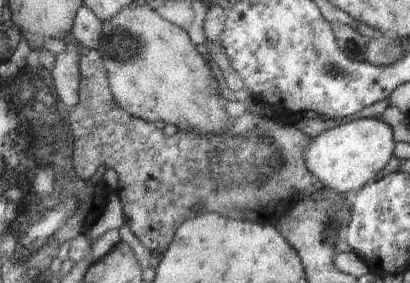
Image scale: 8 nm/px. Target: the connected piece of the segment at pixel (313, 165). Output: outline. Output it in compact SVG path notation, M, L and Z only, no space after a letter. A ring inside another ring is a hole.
M378 118L355 119L336 125L312 137L305 148L304 157L308 169L324 188L349 194L370 183L374 176L388 164L394 150L394 131Z

